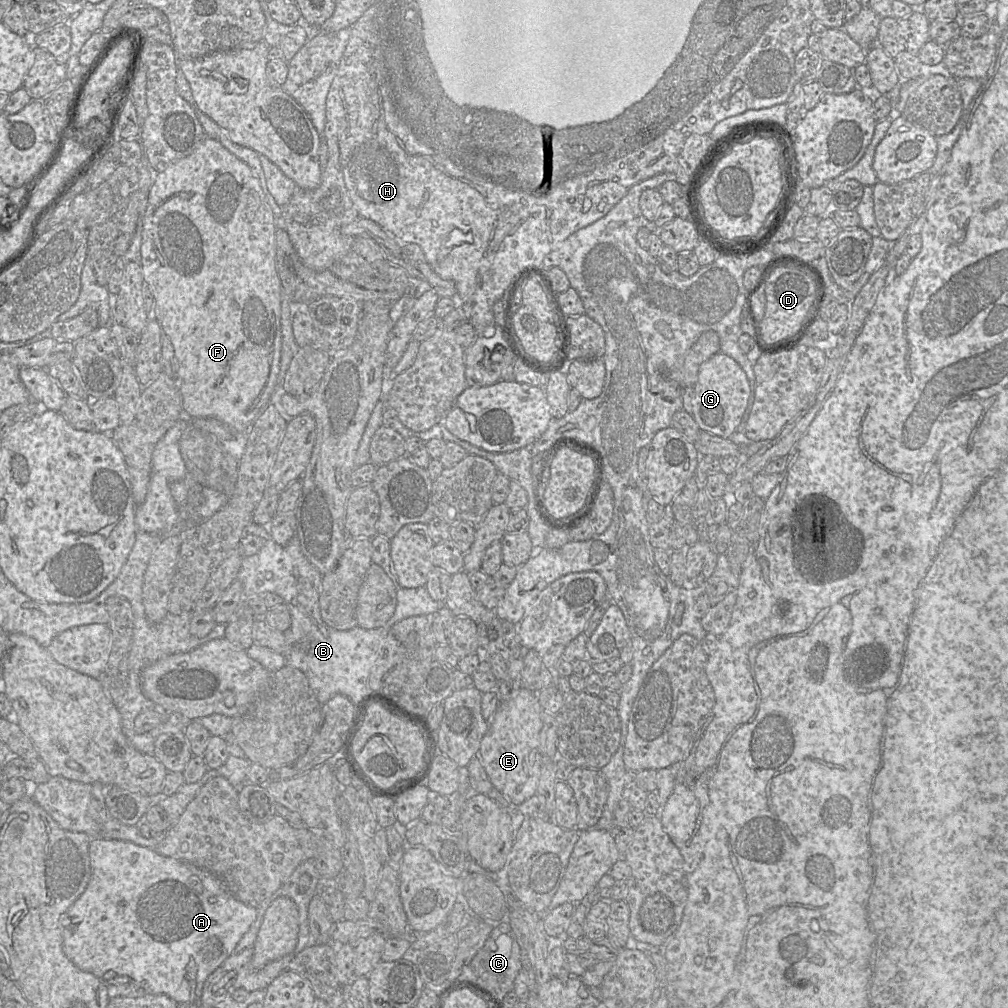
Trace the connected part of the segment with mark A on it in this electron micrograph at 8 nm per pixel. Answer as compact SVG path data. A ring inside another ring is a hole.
M91 838L89 860L89 883L61 920L65 955L106 985L131 983L148 994L167 995L178 1004L197 1002L206 979L255 921L256 908L238 900L214 875L131 841Z

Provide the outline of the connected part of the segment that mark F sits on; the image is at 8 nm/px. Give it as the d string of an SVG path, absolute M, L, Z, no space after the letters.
M206 136L198 147L188 156L158 171L150 190L144 216L141 220L141 269L144 280L154 298L156 322L163 334L168 336L175 352L177 362L177 381L181 394L183 411L192 419L216 419L239 433L249 432L253 423L271 404L272 394L281 383L281 305L282 285L276 270L276 219L259 180L250 168L218 141Z

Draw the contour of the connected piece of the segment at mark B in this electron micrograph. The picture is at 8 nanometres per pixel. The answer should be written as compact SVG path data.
M296 535L286 545L279 545L272 539L267 539L265 545L257 554L243 558L236 580L243 584L246 598L259 596L266 592L275 593L282 598L291 616L290 626L284 632L285 653L283 655L286 666L299 669L307 677L309 686L318 702L323 705L333 696L341 694L346 696L356 708L373 692L369 688L369 677L375 662L380 657L380 651L391 627L408 617L431 616L444 607L444 604L433 600L425 586L417 588L399 587L396 589L397 604L395 612L384 626L375 629L363 629L356 626L350 630L336 630L327 626L321 618L319 598L322 591L322 576L304 557Z

